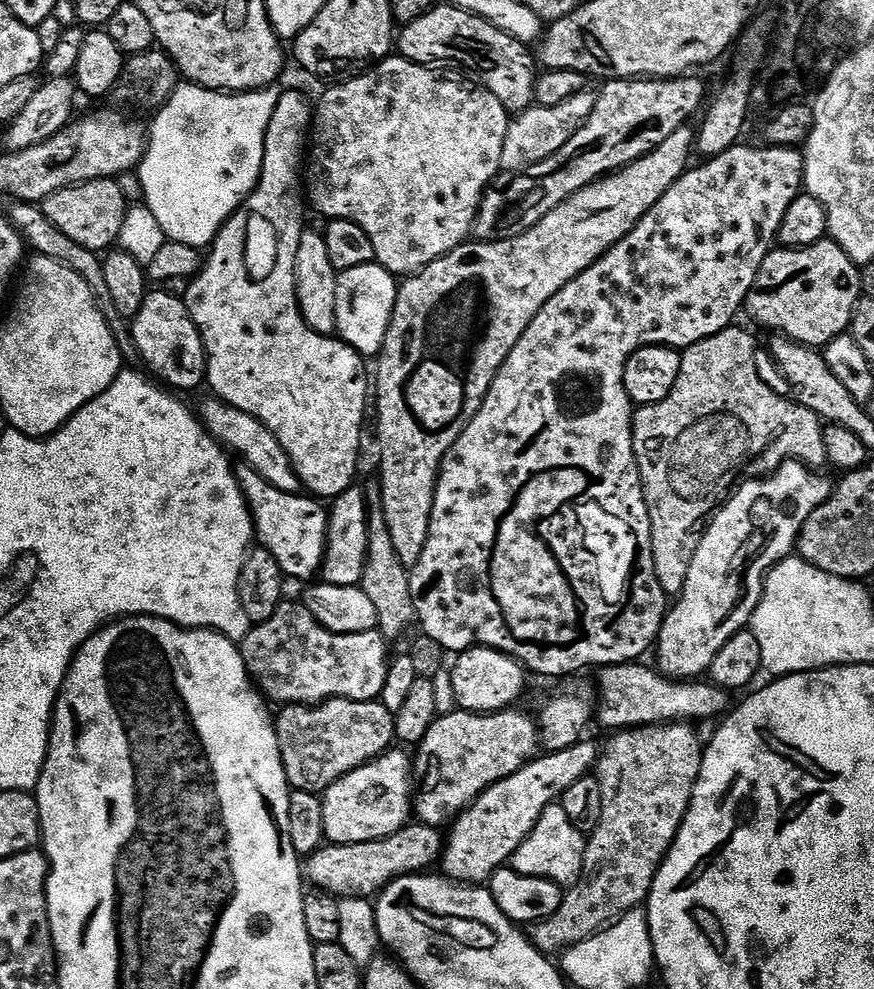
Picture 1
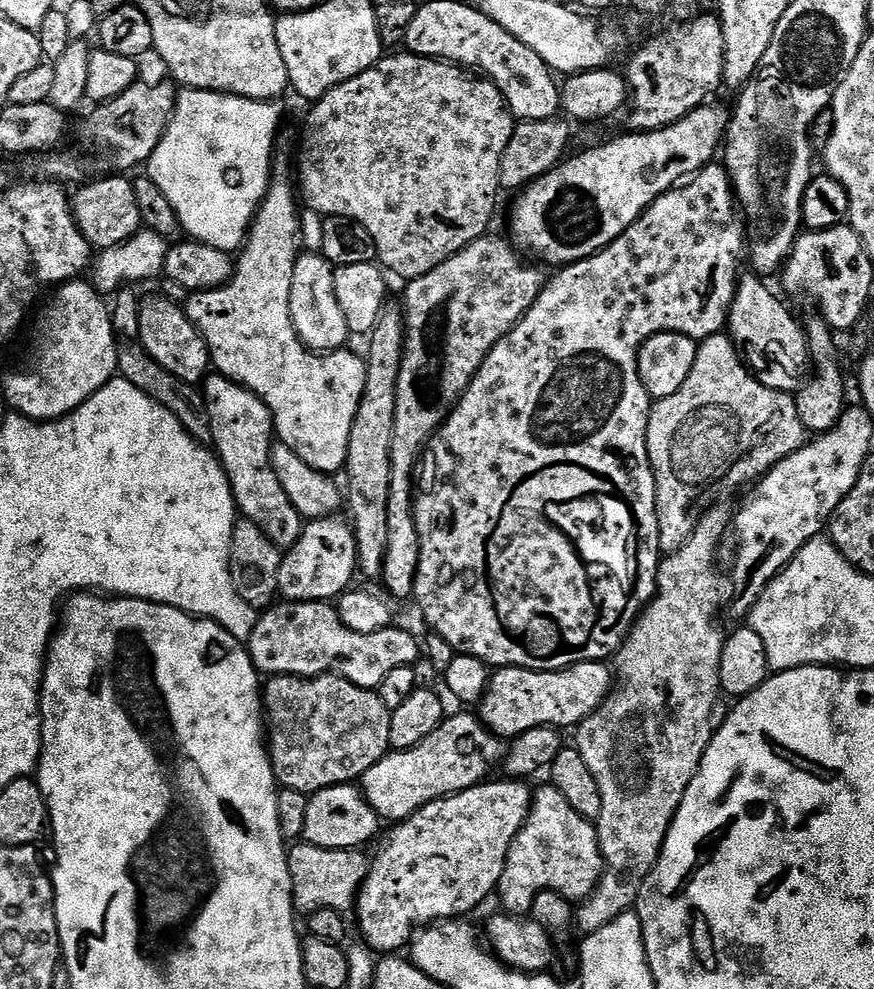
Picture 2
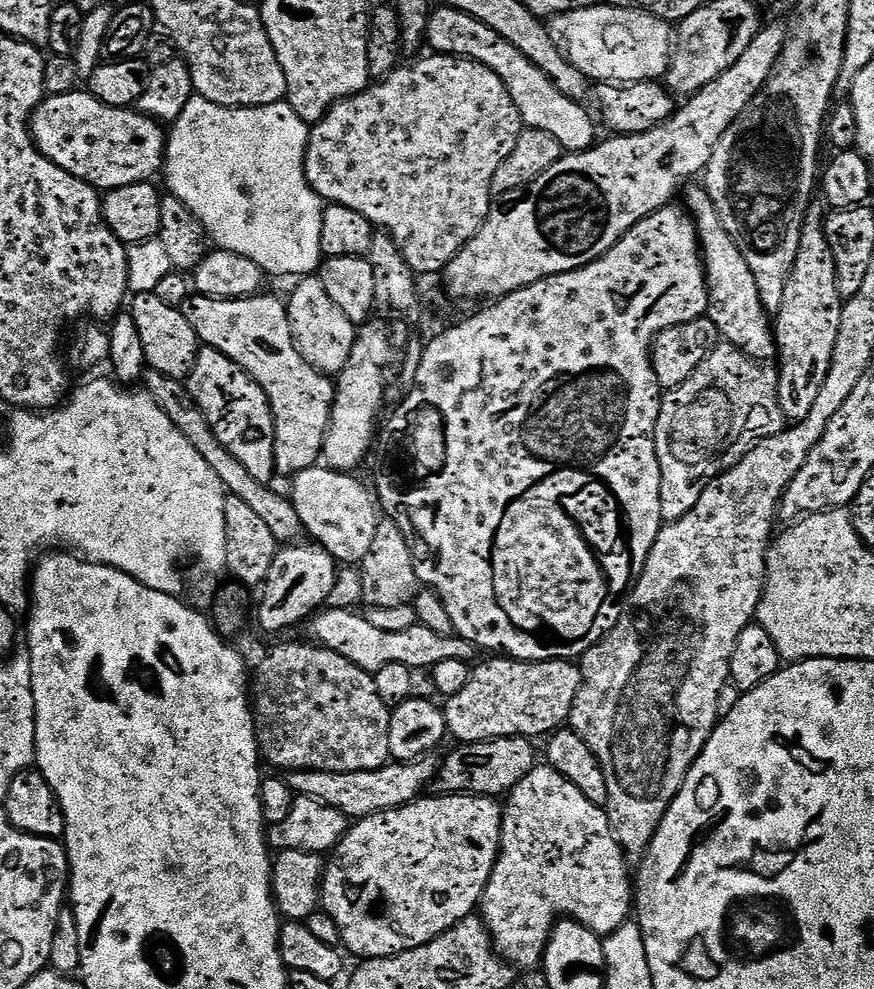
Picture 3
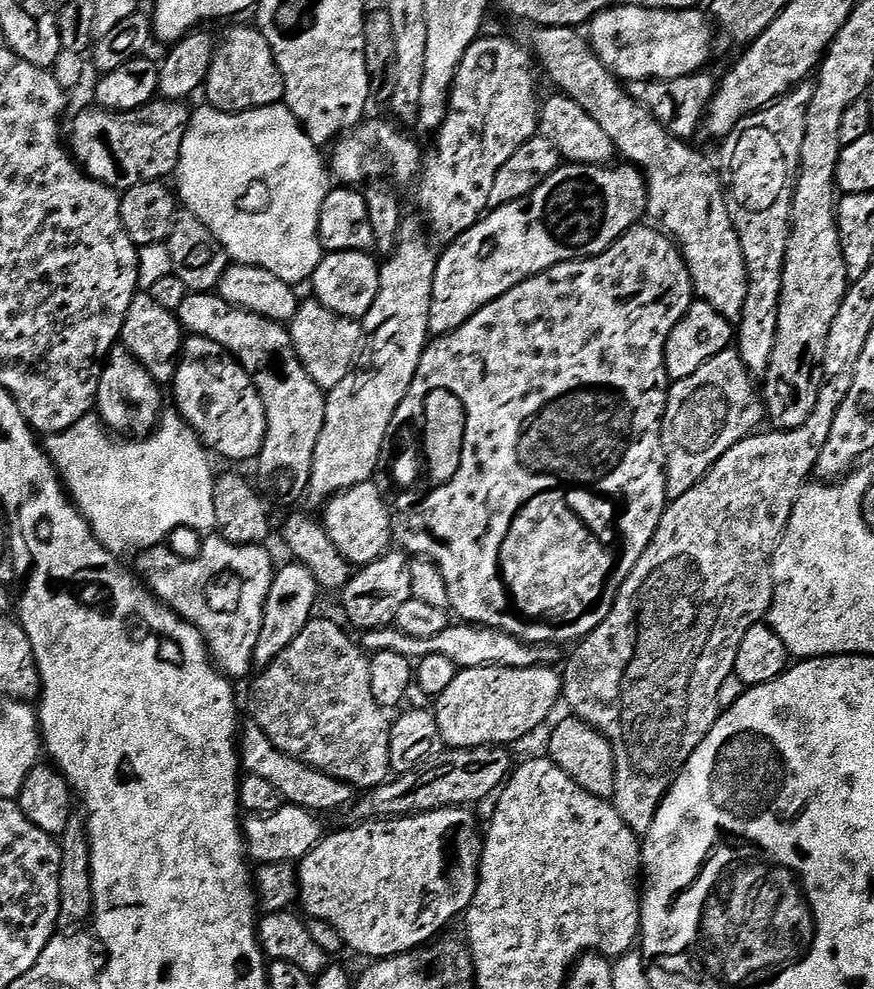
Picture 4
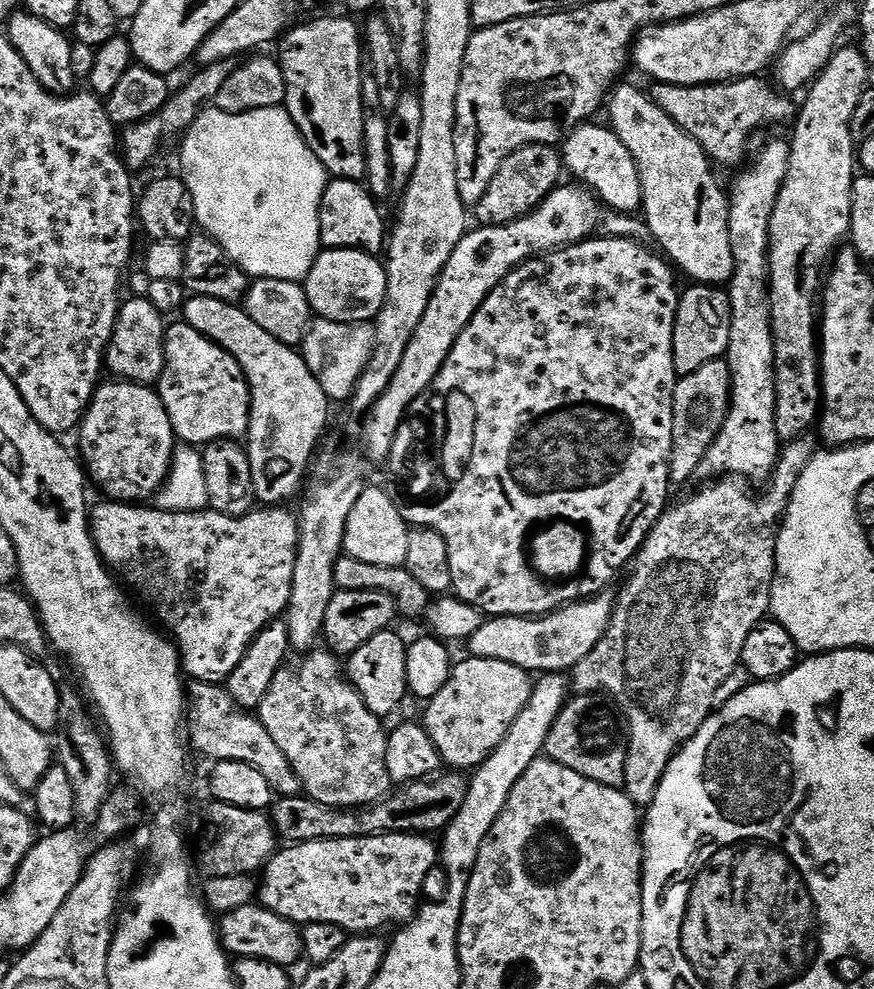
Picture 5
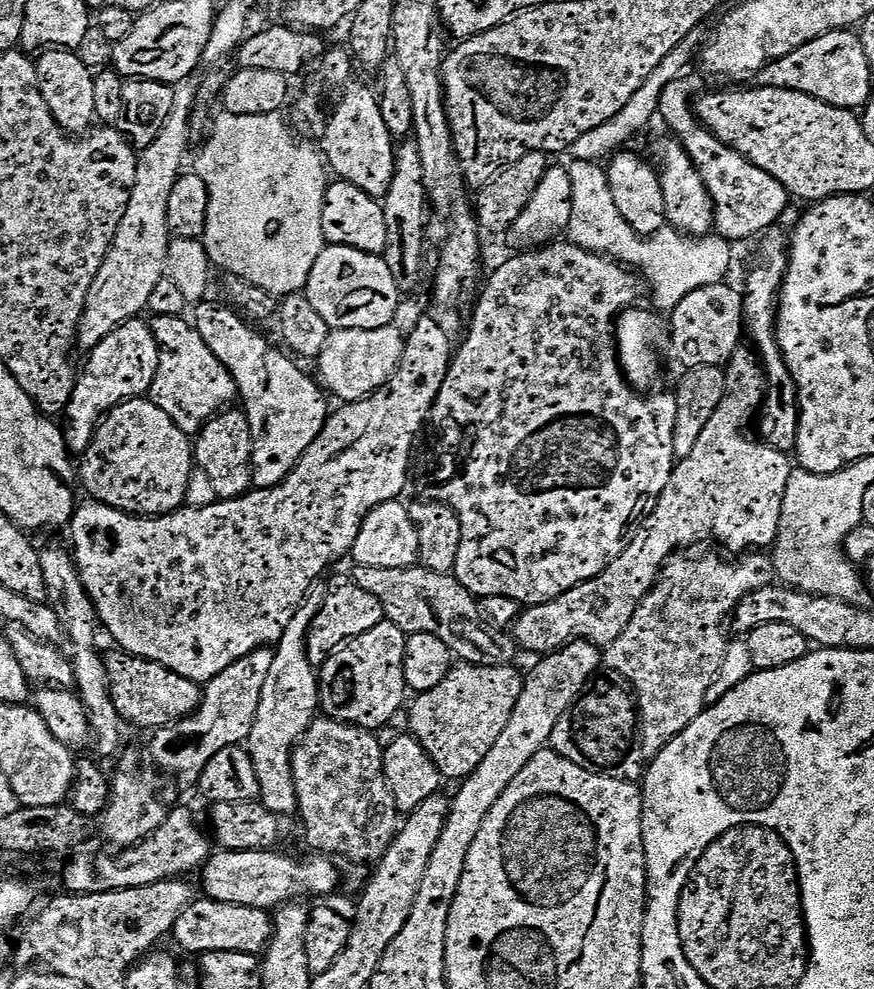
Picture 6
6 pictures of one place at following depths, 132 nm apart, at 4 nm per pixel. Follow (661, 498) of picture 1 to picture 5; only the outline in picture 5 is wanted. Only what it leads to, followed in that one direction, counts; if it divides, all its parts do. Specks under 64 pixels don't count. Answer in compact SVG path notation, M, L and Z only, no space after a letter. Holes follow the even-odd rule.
M727 359L706 362L702 370L694 370L694 374L677 379L674 390L674 442L670 464L673 485L684 484L692 475L695 477L699 473L700 463L726 422L731 401L732 375Z

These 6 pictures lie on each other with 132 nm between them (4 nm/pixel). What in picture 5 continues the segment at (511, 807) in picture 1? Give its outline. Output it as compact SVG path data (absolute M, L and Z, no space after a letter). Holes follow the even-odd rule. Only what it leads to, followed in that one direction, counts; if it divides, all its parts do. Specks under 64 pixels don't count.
M381 832L379 834L357 834L350 838L338 838L337 840L315 840L314 842L302 842L301 844L288 844L281 847L276 855L264 865L262 879L258 884L258 900L264 907L274 910L282 918L292 920L298 925L309 924L310 922L334 922L334 926L342 926L350 934L376 934L379 928L388 928L391 924L403 926L414 919L418 909L421 907L420 891L432 872L432 867L438 864L438 844L431 835L413 834L410 832Z

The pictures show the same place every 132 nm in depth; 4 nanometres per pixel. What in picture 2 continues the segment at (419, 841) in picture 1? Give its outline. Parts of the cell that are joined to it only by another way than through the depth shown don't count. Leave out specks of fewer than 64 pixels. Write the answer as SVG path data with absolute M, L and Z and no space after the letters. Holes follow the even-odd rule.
M307 842L293 843L288 848L288 869L292 883L292 902L296 906L297 913L311 914L327 908L335 912L347 913L355 905L356 897L360 894L360 887L368 876L370 860L369 857L364 857L364 854L363 851L355 848L326 850L322 846L314 846Z

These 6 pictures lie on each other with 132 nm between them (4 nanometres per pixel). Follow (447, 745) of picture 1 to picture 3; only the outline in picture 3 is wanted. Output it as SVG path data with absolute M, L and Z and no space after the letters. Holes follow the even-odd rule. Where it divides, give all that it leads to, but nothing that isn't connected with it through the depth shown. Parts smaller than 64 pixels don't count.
M425 758L415 762L389 762L378 770L357 772L331 772L330 770L292 770L286 779L297 796L321 800L326 806L334 806L343 816L358 821L364 816L373 816L391 808L400 808L413 800L421 799L427 784L436 779L437 761Z

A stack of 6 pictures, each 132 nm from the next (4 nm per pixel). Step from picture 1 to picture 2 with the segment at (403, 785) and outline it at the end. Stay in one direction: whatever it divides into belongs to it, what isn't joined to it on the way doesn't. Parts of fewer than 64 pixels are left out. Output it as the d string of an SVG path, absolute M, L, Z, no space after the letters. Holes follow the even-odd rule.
M355 783L335 784L326 790L311 793L306 808L306 830L303 839L326 850L363 849L376 836L382 821L363 791Z

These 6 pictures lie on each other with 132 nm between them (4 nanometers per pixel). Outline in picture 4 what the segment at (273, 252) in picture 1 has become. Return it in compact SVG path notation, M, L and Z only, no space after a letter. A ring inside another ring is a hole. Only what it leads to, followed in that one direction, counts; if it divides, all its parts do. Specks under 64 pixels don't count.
M218 294L185 295L178 307L185 333L218 342L250 374L266 410L266 438L258 457L259 483L284 500L296 500L308 491L314 462L314 446L324 425L325 393L310 378L292 345L292 333L283 324L227 304Z

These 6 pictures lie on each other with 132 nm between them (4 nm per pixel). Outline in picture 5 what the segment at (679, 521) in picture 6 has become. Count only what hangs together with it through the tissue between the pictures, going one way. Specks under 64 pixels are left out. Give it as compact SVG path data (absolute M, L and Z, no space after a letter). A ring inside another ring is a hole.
M761 135L755 141L750 163L743 169L745 172L733 182L732 192L730 188L728 225L730 226L730 250L734 250L734 274L726 285L728 300L732 303L730 346L726 359L732 375L732 401L718 438L712 443L710 450L700 463L699 475L701 477L743 476L749 482L757 482L756 480L764 482L776 469L776 461L779 460L782 451L782 441L776 429L776 346L778 338L772 332L772 304L768 301L768 247L770 246L770 214L774 214L774 202L786 178L790 144L785 137L783 140L780 136L763 136ZM609 590L599 592L597 596L591 596L588 600L578 600L575 604L568 604L565 608L559 608L556 612L547 612L544 616L494 616L485 619L482 626L478 626L478 630L474 630L474 634L466 642L466 648L469 648L471 655L477 660L501 660L502 662L510 662L514 666L518 666L522 670L526 670L529 674L564 674L569 670L575 669L578 662L582 662L582 658L586 658L586 654L590 654L590 650L594 650L594 646L598 646L598 642L602 642L602 638L606 634L606 630L612 625L612 613L615 612L618 603L618 596L615 591Z

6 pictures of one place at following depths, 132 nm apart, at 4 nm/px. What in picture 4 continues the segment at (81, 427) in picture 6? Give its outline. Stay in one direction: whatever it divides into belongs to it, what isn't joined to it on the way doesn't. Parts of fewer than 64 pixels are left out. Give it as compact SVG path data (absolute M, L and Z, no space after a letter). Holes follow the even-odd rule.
M137 291L134 302L130 302L130 310L126 310L126 322L120 331L119 343L130 350L130 354L134 354L134 358L138 358L146 370L150 370L157 384L171 385L180 365L180 351L184 348L185 339L186 333L180 326L179 315L173 309L171 312L147 291Z

